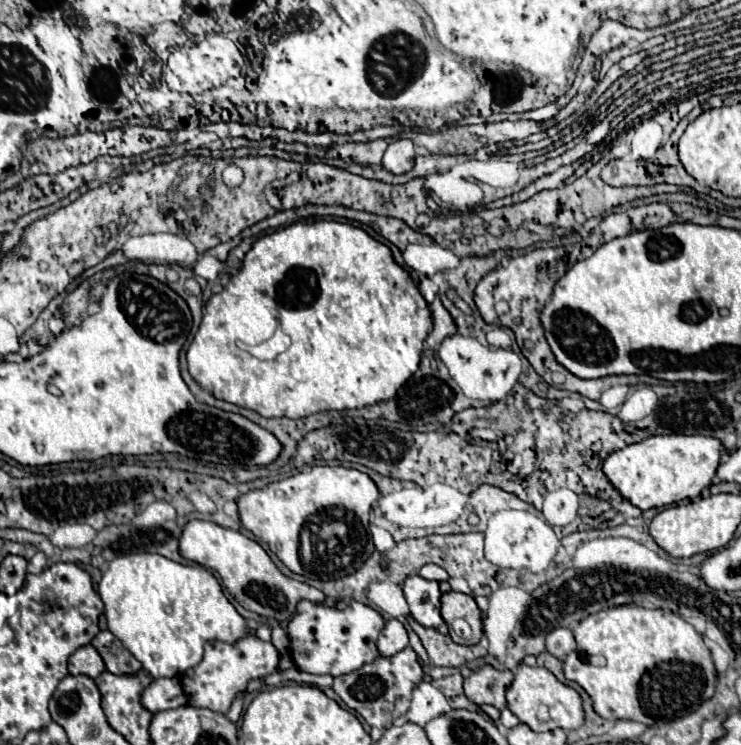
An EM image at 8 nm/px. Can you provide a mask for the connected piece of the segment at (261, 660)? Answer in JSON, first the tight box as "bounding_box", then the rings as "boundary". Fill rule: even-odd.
{"bounding_box":[180,636,280,714],"boundary":[[[246,636],[236,644],[226,644],[220,640],[206,642],[204,646],[204,660],[184,672],[180,676],[184,692],[190,696],[190,704],[198,708],[208,708],[226,714],[234,696],[238,692],[246,692],[246,684],[254,678],[262,680],[264,676],[272,674],[278,668],[280,652],[272,646],[272,642],[262,642],[256,636]]]}

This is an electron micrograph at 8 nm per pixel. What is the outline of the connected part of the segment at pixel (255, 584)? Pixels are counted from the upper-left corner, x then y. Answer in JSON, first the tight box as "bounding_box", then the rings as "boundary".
{"bounding_box":[180,520,324,622],"boundary":[[[190,520],[188,526],[184,528],[184,534],[180,536],[180,554],[186,560],[192,560],[200,566],[208,566],[214,572],[220,574],[224,586],[228,592],[246,608],[252,610],[264,618],[272,618],[276,622],[288,622],[296,614],[296,604],[300,600],[310,600],[310,602],[324,602],[324,594],[304,582],[298,582],[294,578],[284,576],[270,556],[264,552],[264,548],[242,536],[236,530],[222,528],[214,522],[204,522],[204,520]]]}

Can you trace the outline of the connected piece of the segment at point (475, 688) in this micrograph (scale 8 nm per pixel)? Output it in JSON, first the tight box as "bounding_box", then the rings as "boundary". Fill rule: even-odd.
{"bounding_box":[464,668,514,710],"boundary":[[[480,668],[472,672],[464,680],[466,698],[478,706],[490,704],[498,710],[506,708],[506,690],[512,684],[514,674],[510,670],[496,670],[496,668]],[[504,686],[504,692],[502,692]]]}

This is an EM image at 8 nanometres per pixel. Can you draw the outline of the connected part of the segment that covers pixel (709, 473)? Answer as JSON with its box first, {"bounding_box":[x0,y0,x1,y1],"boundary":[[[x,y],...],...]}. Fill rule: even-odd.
{"bounding_box":[602,436,722,510],"boundary":[[[650,436],[644,442],[630,444],[624,450],[616,450],[602,462],[602,472],[610,484],[640,510],[662,508],[686,498],[698,496],[716,476],[722,446],[716,438],[696,436]]]}

